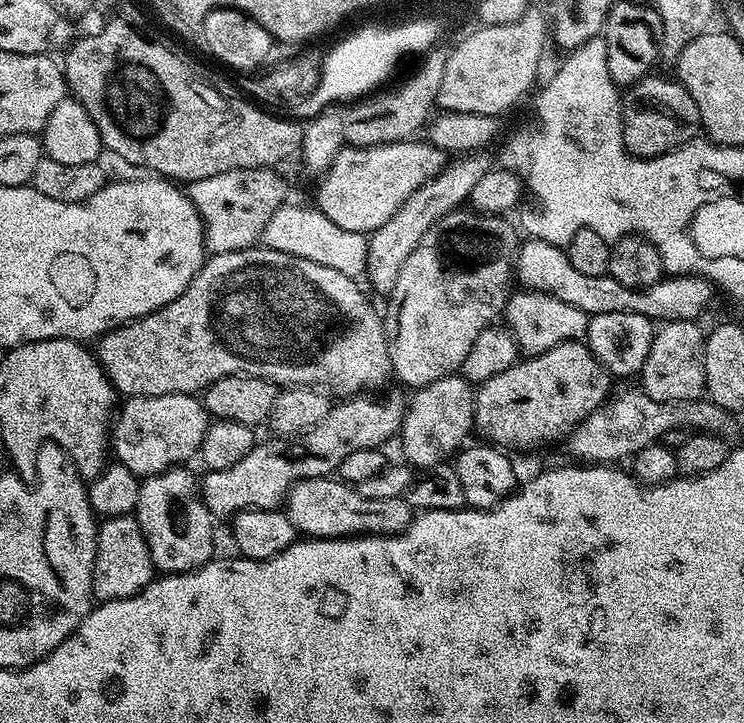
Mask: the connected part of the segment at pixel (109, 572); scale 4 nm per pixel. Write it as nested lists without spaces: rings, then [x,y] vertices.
[[[135,515],[109,516],[99,525],[92,575],[92,594],[97,601],[121,600],[136,596],[154,579],[154,569],[146,538]]]

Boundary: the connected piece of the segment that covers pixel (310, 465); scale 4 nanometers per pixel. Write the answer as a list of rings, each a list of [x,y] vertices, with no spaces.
[[[361,394],[351,398],[344,398],[337,406],[329,407],[326,418],[322,418],[320,424],[312,428],[303,429],[299,434],[289,435],[287,438],[272,438],[276,440],[261,439],[246,454],[246,458],[241,458],[239,462],[234,462],[226,470],[205,471],[202,476],[202,499],[204,505],[210,509],[213,517],[231,518],[236,513],[247,508],[270,508],[279,509],[287,501],[288,491],[298,482],[309,480],[310,478],[322,478],[332,476],[354,450],[370,450],[380,448],[388,439],[395,437],[399,433],[400,425],[404,423],[404,413],[406,411],[405,397],[388,396],[385,400],[375,400],[372,394]]]

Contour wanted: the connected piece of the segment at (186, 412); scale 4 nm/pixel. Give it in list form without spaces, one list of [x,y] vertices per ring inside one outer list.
[[[183,392],[182,394],[162,394],[161,396],[130,396],[127,397],[123,401],[124,405],[119,405],[118,415],[114,420],[114,427],[110,432],[110,444],[114,449],[114,456],[119,463],[126,465],[130,471],[134,473],[134,475],[138,477],[146,477],[153,476],[154,474],[158,474],[159,472],[165,472],[167,468],[175,468],[177,466],[184,466],[189,463],[188,459],[195,457],[200,450],[200,443],[202,442],[202,438],[206,434],[206,430],[208,429],[210,423],[210,417],[206,409],[204,409],[203,403],[195,395],[189,394],[187,392]]]

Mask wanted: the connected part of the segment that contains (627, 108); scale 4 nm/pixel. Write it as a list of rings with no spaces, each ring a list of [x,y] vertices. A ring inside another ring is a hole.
[[[649,74],[636,84],[627,85],[622,96],[620,117],[624,125],[624,149],[631,156],[640,156],[650,160],[673,152],[682,144],[688,144],[701,135],[702,129],[698,118],[698,106],[690,98],[690,90],[681,86],[679,80]]]

